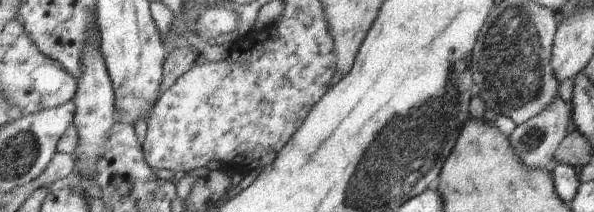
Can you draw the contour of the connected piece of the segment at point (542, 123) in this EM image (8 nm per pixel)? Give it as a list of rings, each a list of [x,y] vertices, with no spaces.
[[[555,96],[539,114],[535,114],[529,120],[515,125],[513,131],[508,136],[509,148],[513,150],[513,154],[517,156],[517,160],[525,168],[529,168],[529,170],[549,168],[552,165],[554,150],[557,150],[559,142],[561,142],[562,138],[565,138],[565,128],[567,127],[569,117],[569,103],[561,100],[559,96]]]

